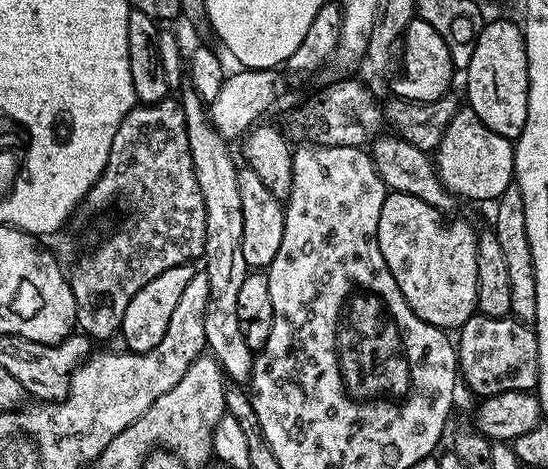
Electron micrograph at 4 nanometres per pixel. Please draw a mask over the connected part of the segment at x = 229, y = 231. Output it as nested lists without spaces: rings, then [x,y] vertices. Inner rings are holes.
[[[187,87],[181,96],[183,114],[187,124],[187,138],[191,148],[193,167],[207,216],[207,234],[201,258],[202,268],[209,279],[209,307],[205,307],[205,339],[207,349],[219,360],[224,374],[232,382],[245,383],[250,380],[253,350],[245,343],[244,322],[237,319],[237,294],[241,283],[245,283],[249,266],[241,251],[243,234],[243,212],[239,190],[239,169],[227,150],[228,142],[212,126],[209,109],[196,95],[194,88]]]

